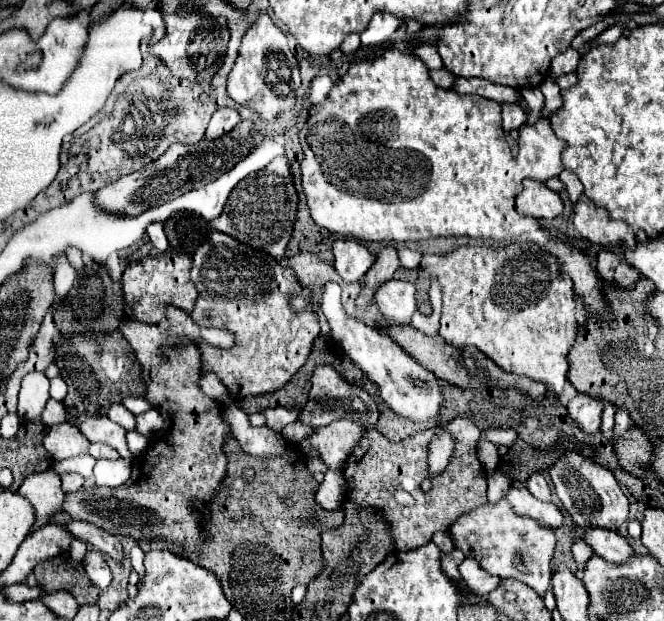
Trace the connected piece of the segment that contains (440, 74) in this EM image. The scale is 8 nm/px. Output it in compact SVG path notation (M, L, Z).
M445 67L443 69L430 70L429 74L437 86L443 89L452 89L453 81L455 81L455 76Z

